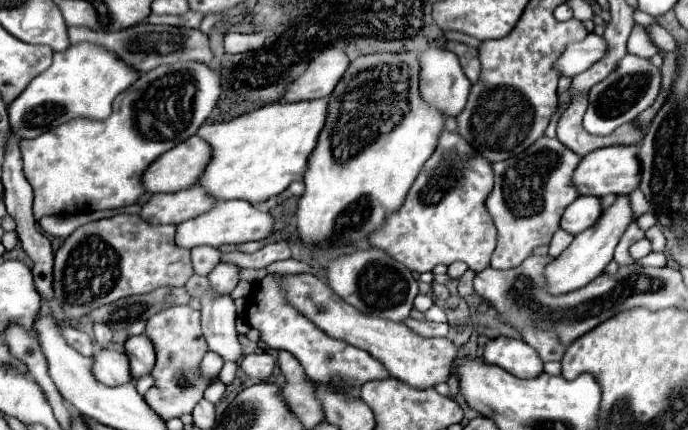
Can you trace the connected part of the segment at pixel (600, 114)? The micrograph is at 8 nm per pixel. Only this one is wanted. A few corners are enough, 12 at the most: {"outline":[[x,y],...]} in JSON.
{"outline":[[624,55],[590,87],[584,129],[634,121],[660,87],[658,67]]}

